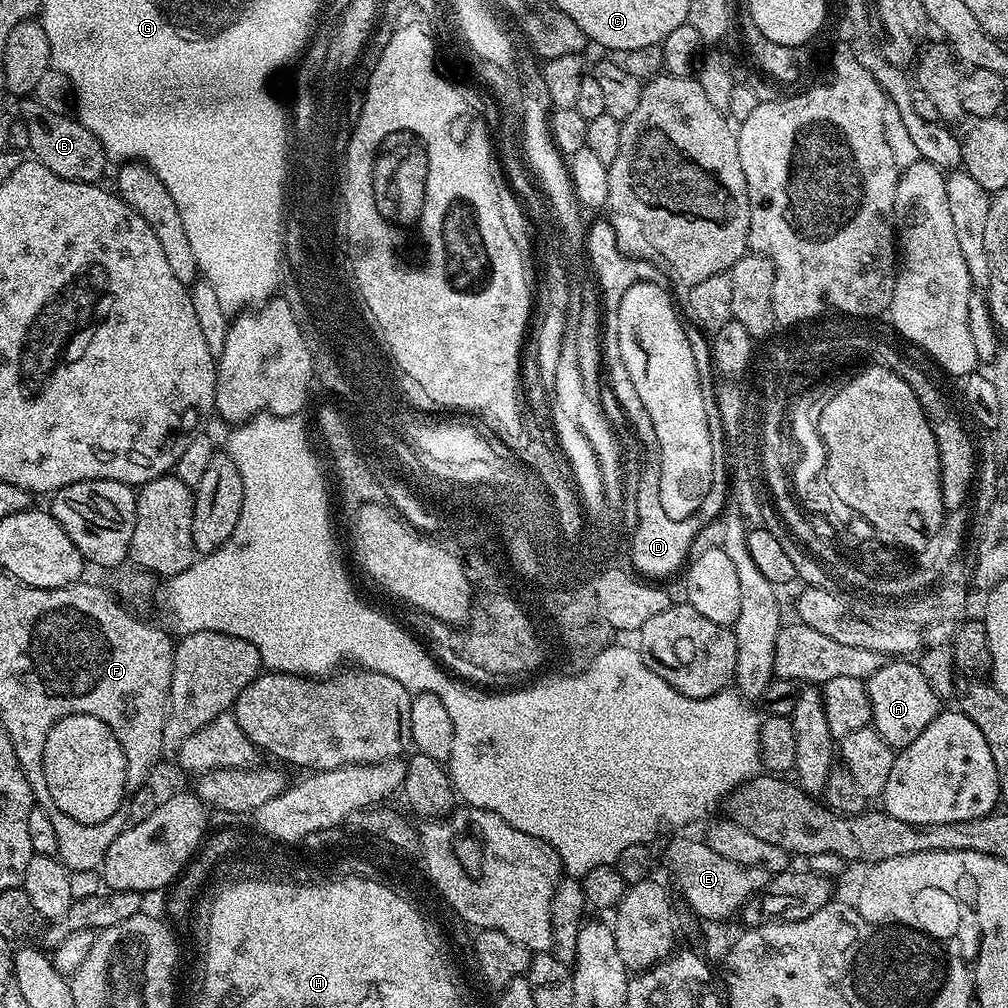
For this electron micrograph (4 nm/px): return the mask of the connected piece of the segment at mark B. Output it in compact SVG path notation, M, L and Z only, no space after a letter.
M31 99L19 101L20 112L24 115L24 132L28 135L28 148L31 155L46 170L58 174L64 180L73 180L83 184L100 184L103 181L104 167L110 163L110 157L104 147L86 130L86 126L75 115L54 114L37 106Z

